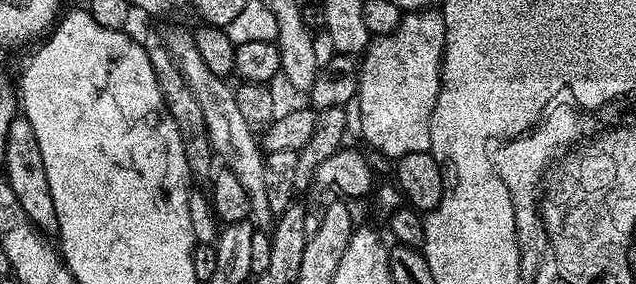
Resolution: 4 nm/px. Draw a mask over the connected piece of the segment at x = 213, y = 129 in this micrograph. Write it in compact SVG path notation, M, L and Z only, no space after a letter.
M173 29L163 37L165 49L177 62L181 69L182 77L191 89L191 94L199 103L199 109L203 113L204 132L208 138L214 156L231 170L232 174L243 186L247 193L249 203L249 220L259 231L270 230L275 223L275 216L271 211L267 200L267 191L264 182L264 154L256 139L254 130L243 123L243 115L235 104L235 89L226 78L213 74L207 68L207 63L199 59L199 47L195 43L193 33L185 29Z

